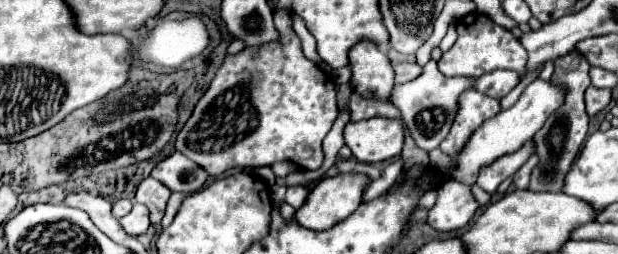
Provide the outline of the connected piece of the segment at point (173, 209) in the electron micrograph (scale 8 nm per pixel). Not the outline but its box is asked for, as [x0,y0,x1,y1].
[161,192,195,227]

